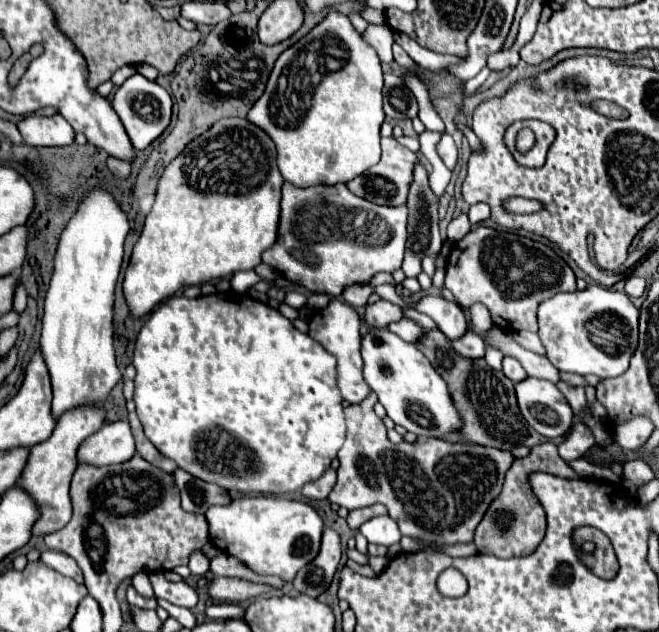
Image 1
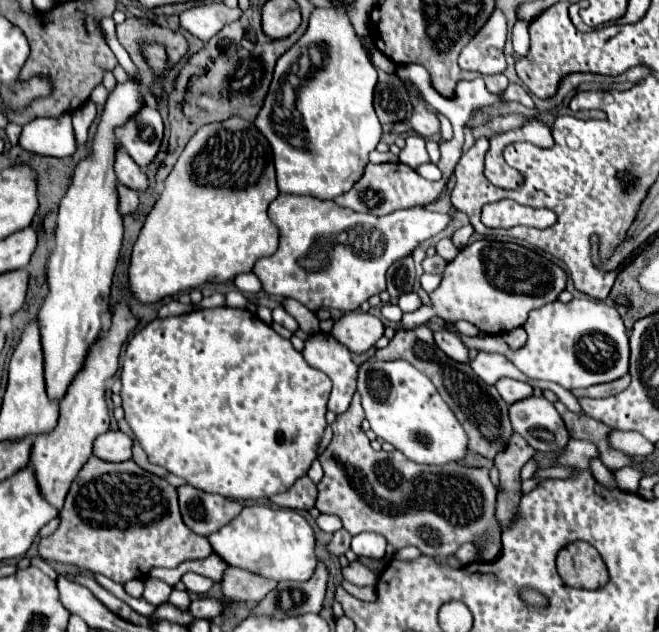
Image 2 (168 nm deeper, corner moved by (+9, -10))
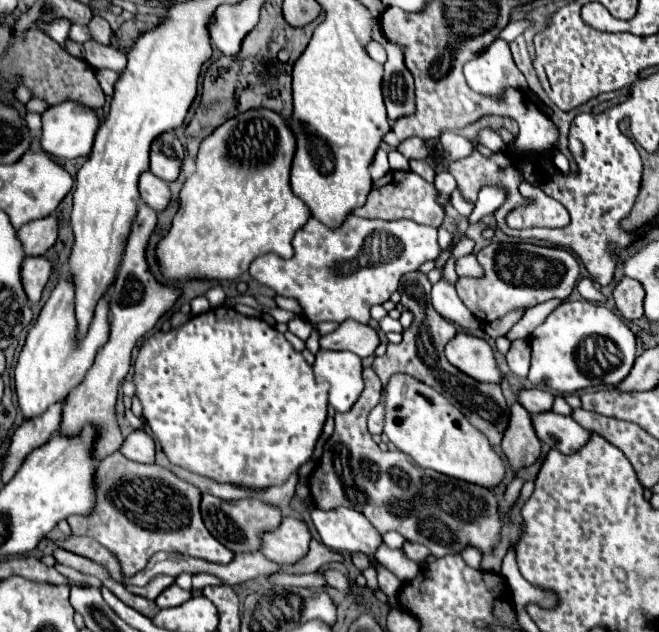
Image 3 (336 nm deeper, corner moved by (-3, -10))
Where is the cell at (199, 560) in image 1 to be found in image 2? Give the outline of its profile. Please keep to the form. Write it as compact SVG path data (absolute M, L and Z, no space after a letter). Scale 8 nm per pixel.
M192 572L184 574L182 582L186 584L188 592L194 592L194 594L206 594L214 584L210 578L204 578L204 576L198 576L198 574L192 574Z

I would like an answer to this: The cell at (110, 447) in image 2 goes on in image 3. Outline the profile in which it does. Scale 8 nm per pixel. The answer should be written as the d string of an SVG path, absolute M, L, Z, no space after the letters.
M134 430L122 444L120 452L134 462L144 462L152 464L154 462L154 440L140 430Z

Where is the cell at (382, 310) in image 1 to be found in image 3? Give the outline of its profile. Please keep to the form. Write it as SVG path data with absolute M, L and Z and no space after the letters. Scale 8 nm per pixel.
M356 320L342 322L332 334L320 338L320 348L326 350L350 350L360 358L372 356L380 344L380 334L370 324L360 324Z

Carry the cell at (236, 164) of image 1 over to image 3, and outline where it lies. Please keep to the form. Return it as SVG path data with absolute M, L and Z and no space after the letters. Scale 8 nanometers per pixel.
M258 108L226 120L200 144L196 172L180 190L180 206L168 234L156 244L156 258L164 278L182 280L234 280L248 272L250 264L268 252L292 258L292 238L310 216L310 208L290 190L290 162L294 136L276 112Z

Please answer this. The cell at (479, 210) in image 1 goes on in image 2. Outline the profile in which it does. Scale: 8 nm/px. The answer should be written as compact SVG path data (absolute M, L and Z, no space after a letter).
M464 226L464 228L460 228L460 230L456 230L454 234L452 234L452 244L460 250L460 248L464 248L466 244L468 244L468 238L472 236L472 232L474 232L474 228L472 226Z

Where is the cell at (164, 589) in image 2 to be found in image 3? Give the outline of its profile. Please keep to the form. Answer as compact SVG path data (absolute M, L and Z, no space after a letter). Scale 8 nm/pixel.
M172 584L172 586L168 586L168 588L156 598L156 604L158 604L158 608L172 608L172 606L184 604L188 598L192 598L190 592L186 592L186 590L182 590L180 586Z

